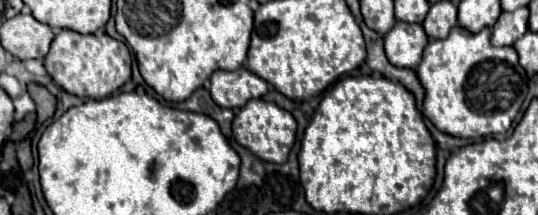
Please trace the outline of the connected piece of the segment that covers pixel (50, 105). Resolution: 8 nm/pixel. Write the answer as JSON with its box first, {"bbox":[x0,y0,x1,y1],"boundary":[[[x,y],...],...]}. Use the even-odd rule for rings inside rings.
{"bbox":[27,84,57,124],"boundary":[[[29,84],[27,90],[29,90],[31,98],[37,104],[37,120],[39,120],[39,124],[49,120],[53,116],[53,112],[55,112],[57,98],[45,86],[41,86],[41,84]]]}

